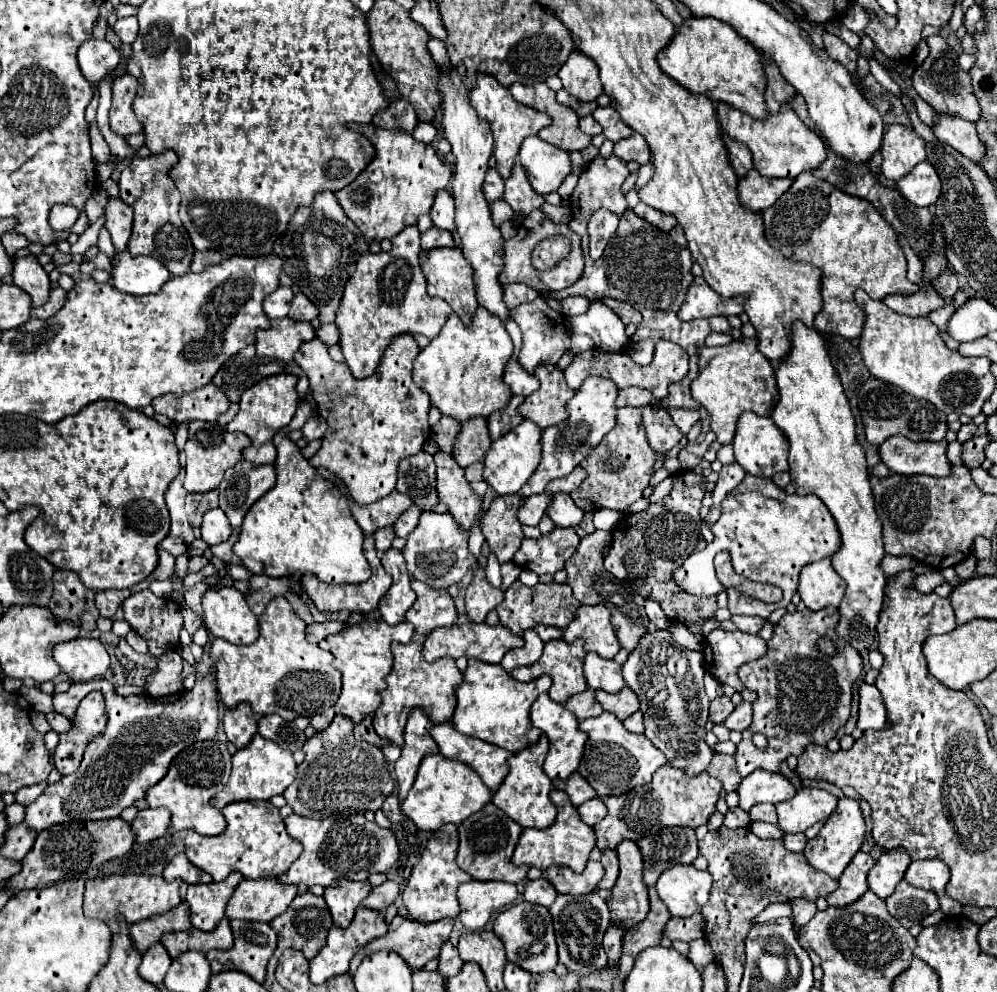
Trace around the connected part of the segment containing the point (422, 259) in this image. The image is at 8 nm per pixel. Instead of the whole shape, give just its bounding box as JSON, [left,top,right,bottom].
[419,248,479,322]

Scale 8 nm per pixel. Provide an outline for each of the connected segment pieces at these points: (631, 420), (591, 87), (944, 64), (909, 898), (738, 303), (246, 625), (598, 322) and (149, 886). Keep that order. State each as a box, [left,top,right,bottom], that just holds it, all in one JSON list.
[[571,408,655,512],[559,50,603,102],[913,34,981,122],[885,880,939,928],[679,276,743,320],[203,588,259,644],[565,300,629,352],[83,874,181,930]]

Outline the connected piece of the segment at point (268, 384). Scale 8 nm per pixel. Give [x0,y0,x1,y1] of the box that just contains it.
[227,374,297,464]

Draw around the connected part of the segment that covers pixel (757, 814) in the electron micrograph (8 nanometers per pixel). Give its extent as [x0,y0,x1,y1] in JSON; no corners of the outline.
[749,804,777,826]

